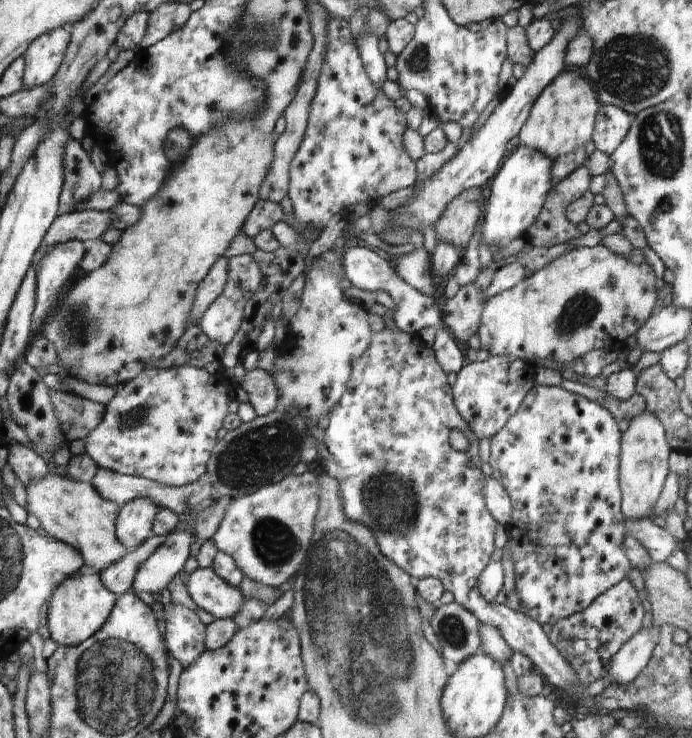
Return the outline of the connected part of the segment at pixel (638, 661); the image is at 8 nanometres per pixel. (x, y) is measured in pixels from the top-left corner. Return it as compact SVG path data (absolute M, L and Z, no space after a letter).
M660 626L642 628L622 646L610 660L610 668L605 678L614 684L627 684L638 677L647 666L647 661L660 638Z

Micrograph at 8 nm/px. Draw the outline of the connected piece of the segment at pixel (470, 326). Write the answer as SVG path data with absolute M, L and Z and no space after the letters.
M473 282L460 287L456 296L448 299L442 318L447 330L460 342L469 342L469 338L478 334L482 310L486 306L488 298L484 290L477 287Z

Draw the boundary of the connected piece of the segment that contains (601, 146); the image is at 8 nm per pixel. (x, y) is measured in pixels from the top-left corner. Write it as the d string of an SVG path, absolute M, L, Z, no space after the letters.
M601 105L594 122L592 141L596 149L612 155L625 140L634 116L613 105Z

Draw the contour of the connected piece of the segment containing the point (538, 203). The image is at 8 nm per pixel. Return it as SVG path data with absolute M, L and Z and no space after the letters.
M520 145L514 154L503 160L500 170L490 181L486 190L482 220L480 243L488 248L498 246L501 248L514 239L526 235L526 232L536 222L542 206L544 206L552 186L551 176L552 161L544 154L536 150L528 150L526 146Z

